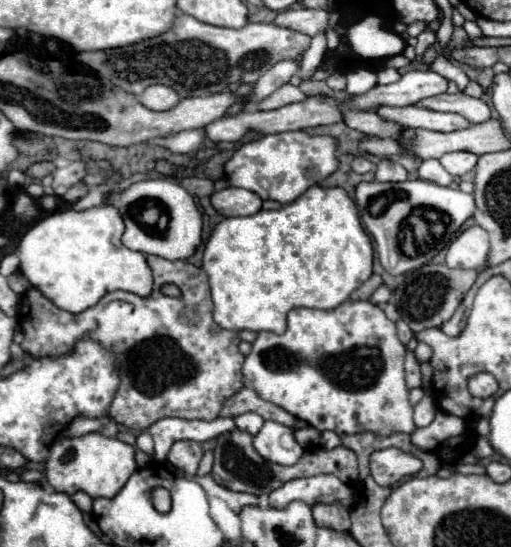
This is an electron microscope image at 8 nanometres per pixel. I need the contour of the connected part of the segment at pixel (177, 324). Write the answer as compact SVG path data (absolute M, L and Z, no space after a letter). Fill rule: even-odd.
M148 256L146 260L154 274L154 290L150 296L142 298L122 290L110 292L96 306L80 314L58 310L40 290L28 288L20 308L20 326L24 330L22 348L34 358L42 358L70 352L80 338L102 342L114 352L122 378L110 404L110 418L132 430L146 430L166 416L214 420L220 414L222 402L244 386L240 372L244 356L238 350L238 332L224 330L212 320L210 286L202 268L186 260L170 262L158 256ZM164 284L176 284L182 296L170 298L160 294ZM186 308L196 312L196 324L182 320Z

